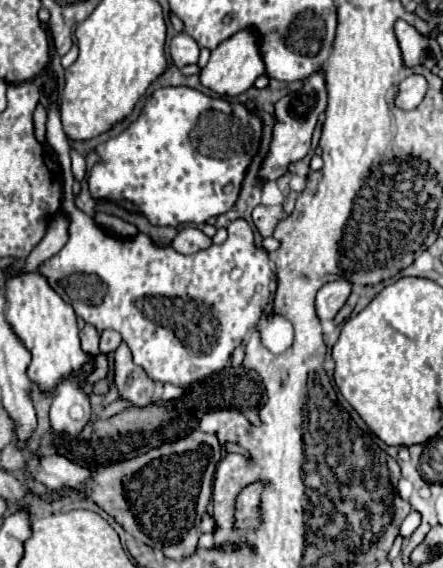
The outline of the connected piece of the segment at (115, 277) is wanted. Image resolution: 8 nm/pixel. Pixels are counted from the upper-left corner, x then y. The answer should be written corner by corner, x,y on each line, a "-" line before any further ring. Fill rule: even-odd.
58,102
48,104
46,140
58,154
58,162
64,176
64,200
62,210
70,216
70,238
64,248
50,260
40,264
38,272
48,278
52,288
70,304
84,322
96,326
98,330
118,330
122,340
132,350
134,362
146,370
154,382
170,382
174,386
190,386
212,372
222,370
234,352
246,340
246,334
256,328
270,300
270,258
264,250
254,246
252,228
246,220
234,220
228,226
228,240
220,246
210,246
196,254
178,254
172,246
156,246
148,234
138,234
136,238
116,238
106,234
94,218
86,216
74,206
72,194
72,172
70,172
70,142
64,136

